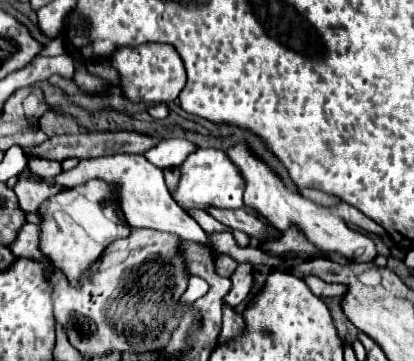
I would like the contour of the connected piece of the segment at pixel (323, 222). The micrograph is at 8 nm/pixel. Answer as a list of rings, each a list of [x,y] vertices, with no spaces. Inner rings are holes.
[[[239,143],[229,149],[227,157],[233,161],[233,165],[239,169],[243,181],[245,181],[245,191],[243,191],[243,207],[257,213],[263,217],[267,223],[271,223],[277,231],[285,231],[289,227],[297,227],[315,247],[323,251],[337,251],[349,261],[359,261],[359,263],[371,263],[377,257],[375,245],[371,239],[361,235],[359,231],[353,231],[345,225],[345,221],[337,219],[331,209],[321,207],[305,197],[301,197],[295,191],[289,191],[283,181],[261,161],[257,159],[245,143]]]

